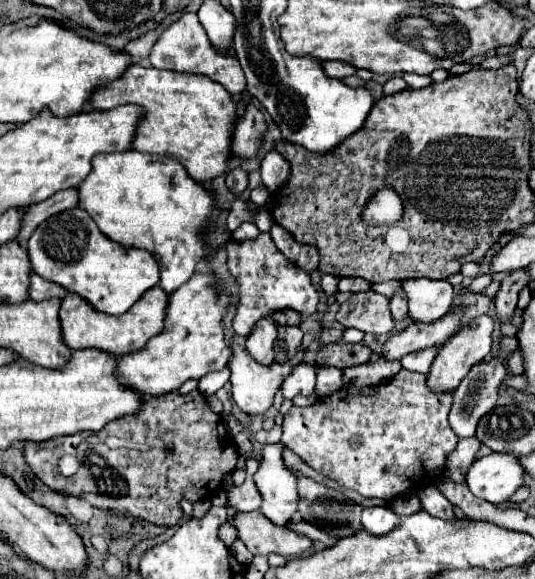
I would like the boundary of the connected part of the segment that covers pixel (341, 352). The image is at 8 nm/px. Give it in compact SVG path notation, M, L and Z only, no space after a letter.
M336 342L336 344L326 344L318 350L316 364L348 368L348 366L358 366L358 364L370 362L370 358L372 358L372 350L366 344Z

